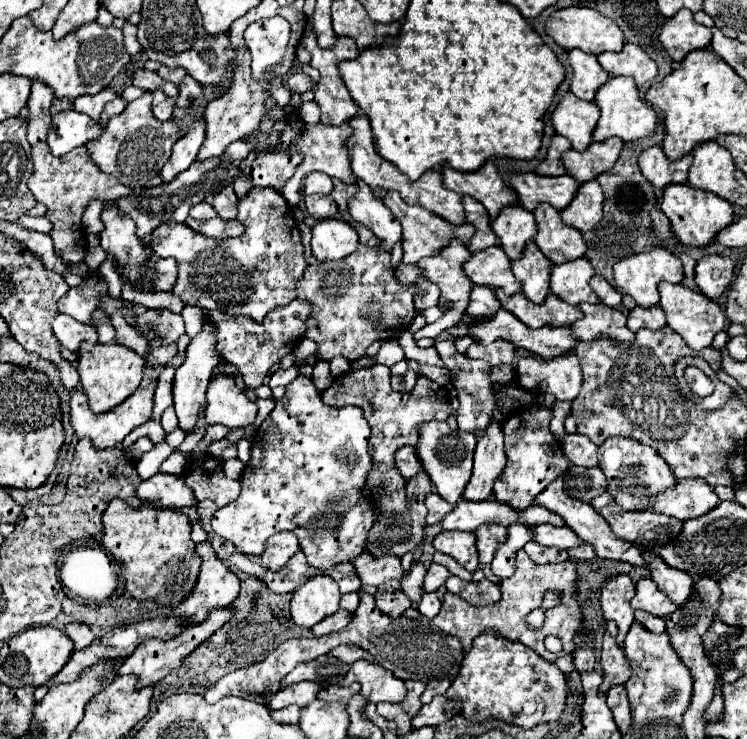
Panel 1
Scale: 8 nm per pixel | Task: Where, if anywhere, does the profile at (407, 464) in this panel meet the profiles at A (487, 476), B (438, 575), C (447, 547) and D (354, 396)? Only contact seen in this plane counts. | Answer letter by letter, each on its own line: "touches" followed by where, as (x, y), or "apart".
A: apart
B: apart
C: apart
D: touches (395, 461)

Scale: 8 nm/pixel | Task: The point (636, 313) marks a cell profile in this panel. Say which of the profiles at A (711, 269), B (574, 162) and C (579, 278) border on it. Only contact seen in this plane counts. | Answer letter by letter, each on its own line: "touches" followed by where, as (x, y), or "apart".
A: apart
B: apart
C: apart

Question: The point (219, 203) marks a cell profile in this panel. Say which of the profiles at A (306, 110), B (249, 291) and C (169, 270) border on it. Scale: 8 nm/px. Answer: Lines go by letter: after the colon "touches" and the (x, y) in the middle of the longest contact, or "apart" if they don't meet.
A: apart
B: touches (237, 208)
C: apart

